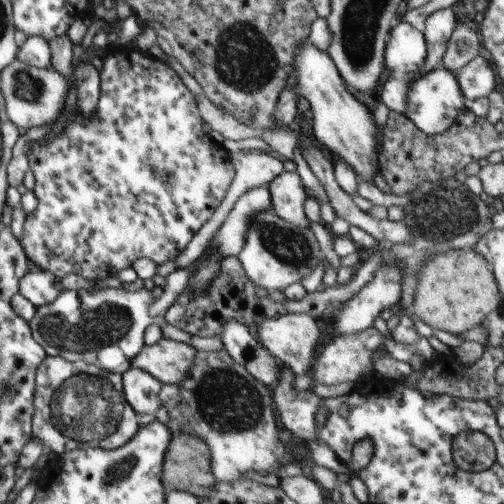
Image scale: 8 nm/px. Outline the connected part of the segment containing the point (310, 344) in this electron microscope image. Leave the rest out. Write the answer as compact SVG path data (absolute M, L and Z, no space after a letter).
M289 313L266 318L253 332L259 344L280 362L282 368L287 367L294 375L306 375L312 368L316 348L320 345L320 330L315 321L311 315L305 313Z

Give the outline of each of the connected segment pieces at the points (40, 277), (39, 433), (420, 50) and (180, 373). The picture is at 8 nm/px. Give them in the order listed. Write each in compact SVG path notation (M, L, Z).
M28 271L19 283L19 294L34 307L51 304L63 291L60 280L47 271Z
M45 357L35 375L33 410L33 435L56 456L91 447L121 448L139 430L138 416L124 397L121 374L105 372L83 361Z
M403 20L391 29L385 47L385 72L400 70L418 74L426 58L426 42L422 32Z
M162 338L154 346L145 346L132 358L131 367L148 372L164 385L180 383L193 366L196 350L190 344Z

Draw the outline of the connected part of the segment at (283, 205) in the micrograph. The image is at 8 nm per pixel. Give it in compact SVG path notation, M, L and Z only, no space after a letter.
M283 171L269 184L272 212L280 219L307 228L311 226L303 210L303 203L309 196L297 172Z

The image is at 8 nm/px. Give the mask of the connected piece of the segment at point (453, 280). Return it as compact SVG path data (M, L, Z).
M469 247L433 255L422 264L417 280L412 312L432 329L453 335L459 336L484 323L502 299L488 262Z

